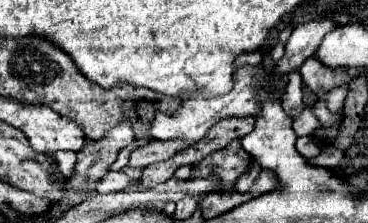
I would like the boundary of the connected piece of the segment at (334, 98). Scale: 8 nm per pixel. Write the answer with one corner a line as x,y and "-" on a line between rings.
342,85
342,87
336,87
336,89
332,89
332,91
328,91
326,93
326,103
328,103
328,109
330,111
340,111
342,109
342,105
344,105
344,99
346,99
346,85

